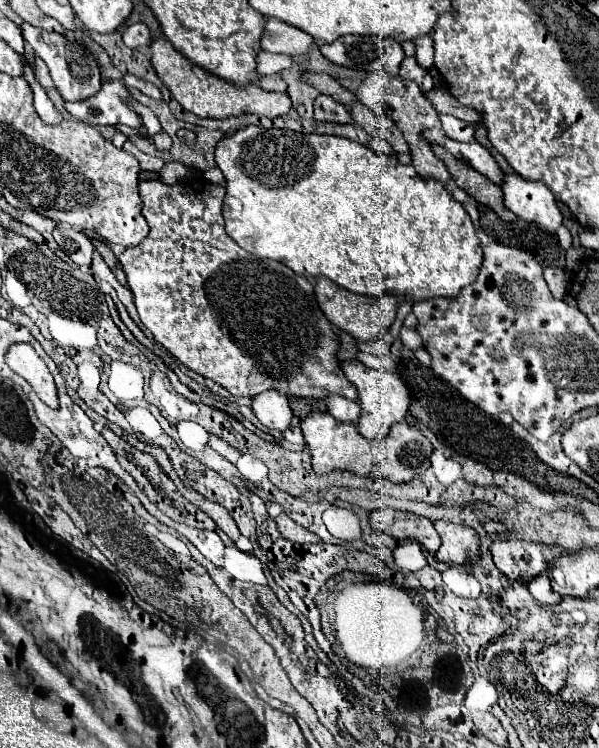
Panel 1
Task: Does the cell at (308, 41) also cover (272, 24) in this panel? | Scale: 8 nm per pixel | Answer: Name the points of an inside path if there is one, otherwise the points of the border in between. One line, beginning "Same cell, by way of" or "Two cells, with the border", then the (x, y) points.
Same cell, by way of (290, 33)

